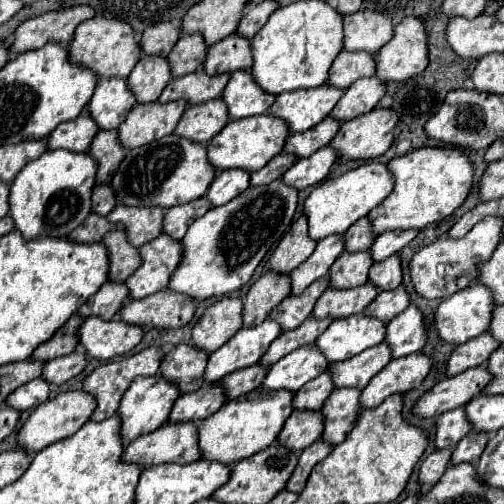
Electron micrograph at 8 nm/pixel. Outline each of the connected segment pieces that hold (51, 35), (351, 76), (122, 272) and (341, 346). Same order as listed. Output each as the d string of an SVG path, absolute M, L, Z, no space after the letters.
M74 6L60 12L46 12L38 18L30 18L16 28L14 42L8 46L10 56L16 56L28 50L38 50L48 42L68 46L76 26L82 20L92 16L94 16L94 10L90 6Z
M342 50L336 60L330 66L328 72L328 86L334 88L348 88L352 82L360 80L360 78L368 78L374 76L374 62L372 62L372 54L368 52L346 52Z
M122 230L108 232L102 238L102 244L106 246L108 258L110 258L108 280L124 282L124 278L128 278L136 270L136 266L140 266L138 248L126 242L126 234Z
M364 314L334 320L314 342L316 350L324 354L328 362L352 358L366 348L382 342L384 322Z

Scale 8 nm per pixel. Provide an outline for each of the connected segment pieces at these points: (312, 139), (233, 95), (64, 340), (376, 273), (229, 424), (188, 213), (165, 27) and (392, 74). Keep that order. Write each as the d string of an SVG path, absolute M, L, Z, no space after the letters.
M326 118L318 126L314 126L312 130L288 136L282 152L284 154L294 154L296 158L310 156L316 150L324 148L332 140L332 136L336 134L336 130L338 130L338 122L332 120L332 118Z
M238 70L236 74L230 74L230 80L222 92L222 100L228 106L230 120L240 120L266 114L268 106L274 102L274 96L264 94L260 86L252 82L252 74Z
M72 316L68 318L68 322L56 330L56 334L40 344L34 352L32 352L32 358L30 360L38 360L38 362L48 362L48 360L54 360L54 358L60 358L60 356L66 356L66 354L72 354L72 350L76 348L76 326L82 322L84 318L80 316Z
M394 254L386 258L380 264L374 264L368 274L368 282L374 284L380 290L392 290L398 288L402 282L402 270L400 270L400 256Z
M252 390L246 396L226 402L218 412L198 422L200 458L232 466L268 448L276 440L278 430L284 426L286 418L292 414L290 398L292 398L292 392L286 392L286 390L276 390L276 392Z
M204 198L192 200L192 202L188 202L188 204L174 206L172 210L166 210L166 214L164 214L162 232L168 234L168 236L174 238L174 240L180 240L180 238L186 234L188 226L190 226L196 218L204 216L208 210L210 210L210 206L204 202Z
M164 22L156 24L148 30L144 30L140 48L144 54L154 54L154 56L168 56L172 46L176 44L180 36L180 26L176 22Z
M408 16L400 24L396 24L392 40L388 40L374 54L374 60L376 60L376 78L380 78L382 82L402 82L424 72L424 68L428 66L428 40L422 22L418 18Z

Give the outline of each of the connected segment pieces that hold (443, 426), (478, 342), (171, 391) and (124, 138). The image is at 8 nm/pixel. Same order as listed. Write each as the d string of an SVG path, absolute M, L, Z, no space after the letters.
M456 408L450 412L444 412L436 418L436 438L434 438L434 446L438 450L442 448L452 448L456 446L456 442L460 442L468 432L472 430L472 426L468 424L468 420L464 418L464 410Z
M480 334L478 338L468 340L466 344L460 344L454 348L454 352L450 354L448 366L446 366L446 376L456 376L468 368L476 368L476 366L484 366L484 362L488 360L488 356L492 354L492 350L496 350L500 344L496 340L492 340L490 334Z
M160 374L150 376L150 378L136 378L130 388L124 392L120 406L116 410L116 414L120 416L122 422L122 440L132 442L144 434L154 432L156 428L160 428L166 418L168 418L168 410L172 408L172 402L178 398L178 390L174 384L170 384L168 380L164 380Z
M186 102L136 104L126 116L126 120L118 126L120 146L132 150L172 134L184 108Z

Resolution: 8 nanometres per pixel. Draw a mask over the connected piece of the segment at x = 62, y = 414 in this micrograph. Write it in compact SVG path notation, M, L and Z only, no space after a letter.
M74 390L74 392L62 392L58 394L56 398L40 404L30 416L28 420L22 424L22 428L18 430L18 446L28 452L28 454L36 454L40 452L42 448L62 440L62 438L68 438L70 434L74 434L86 420L88 420L88 414L92 414L92 406L96 406L96 402L92 402L92 398L88 398L82 390Z

